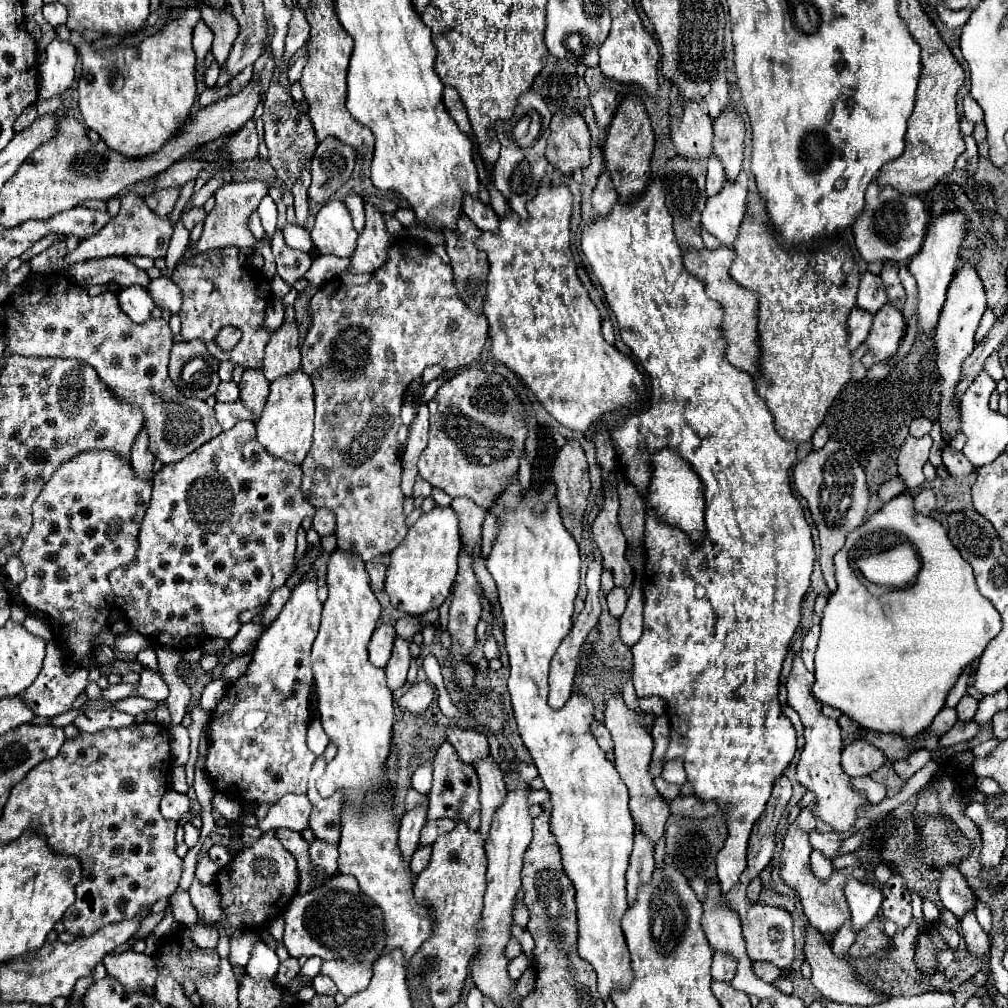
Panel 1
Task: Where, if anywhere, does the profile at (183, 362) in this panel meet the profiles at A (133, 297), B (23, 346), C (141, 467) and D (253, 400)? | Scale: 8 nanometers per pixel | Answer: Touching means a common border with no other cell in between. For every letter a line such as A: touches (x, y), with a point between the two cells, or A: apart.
A: apart
B: touches (174, 383)
C: apart
D: apart

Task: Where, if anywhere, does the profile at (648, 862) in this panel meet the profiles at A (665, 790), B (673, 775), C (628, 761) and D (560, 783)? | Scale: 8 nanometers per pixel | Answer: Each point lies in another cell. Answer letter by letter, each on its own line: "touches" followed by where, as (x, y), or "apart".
A: apart
B: apart
C: touches (645, 833)
D: touches (627, 866)

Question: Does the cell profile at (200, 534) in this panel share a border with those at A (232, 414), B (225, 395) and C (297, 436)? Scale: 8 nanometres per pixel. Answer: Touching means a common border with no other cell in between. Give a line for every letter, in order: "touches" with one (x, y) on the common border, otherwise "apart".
A: touches (238, 422)
B: apart
C: touches (271, 453)

